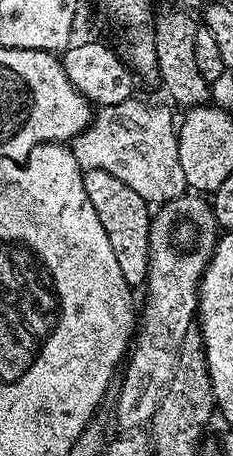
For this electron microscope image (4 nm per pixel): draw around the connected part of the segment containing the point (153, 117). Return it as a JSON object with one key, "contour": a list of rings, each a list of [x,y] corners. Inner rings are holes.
{"contour":[[[134,100],[123,105],[117,114],[118,118],[108,119],[106,126],[96,127],[97,125],[95,125],[93,128],[87,128],[69,143],[68,149],[76,156],[78,167],[83,172],[87,170],[112,172],[120,180],[124,180],[126,184],[136,188],[136,192],[140,192],[140,196],[148,204],[155,204],[154,202],[168,204],[174,198],[183,197],[187,193],[188,187],[178,155],[176,118],[174,120],[170,115],[169,108],[166,106],[141,106],[137,100]]]}

